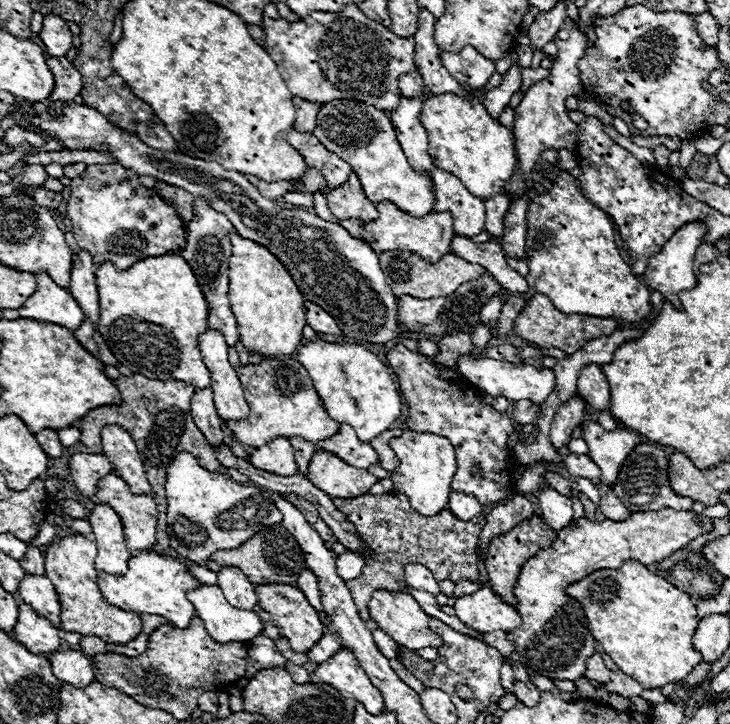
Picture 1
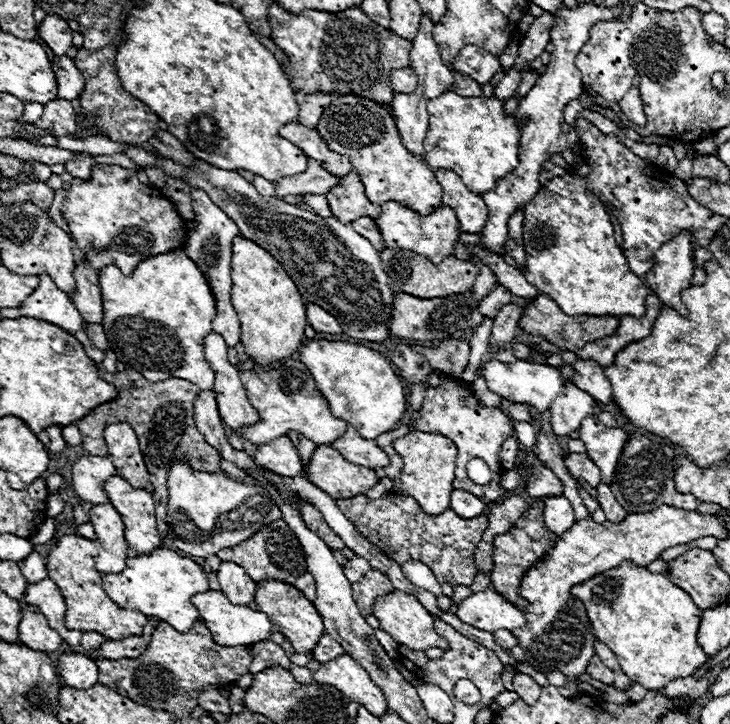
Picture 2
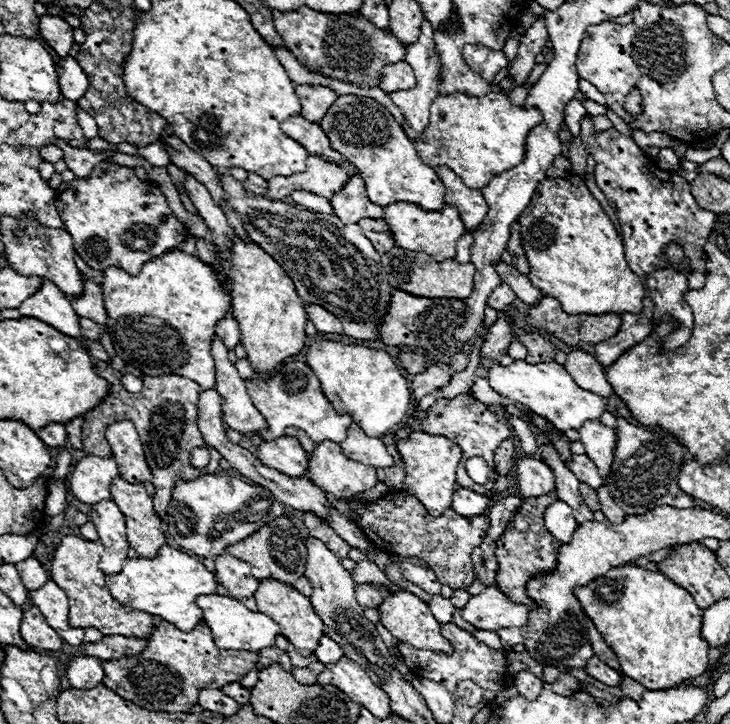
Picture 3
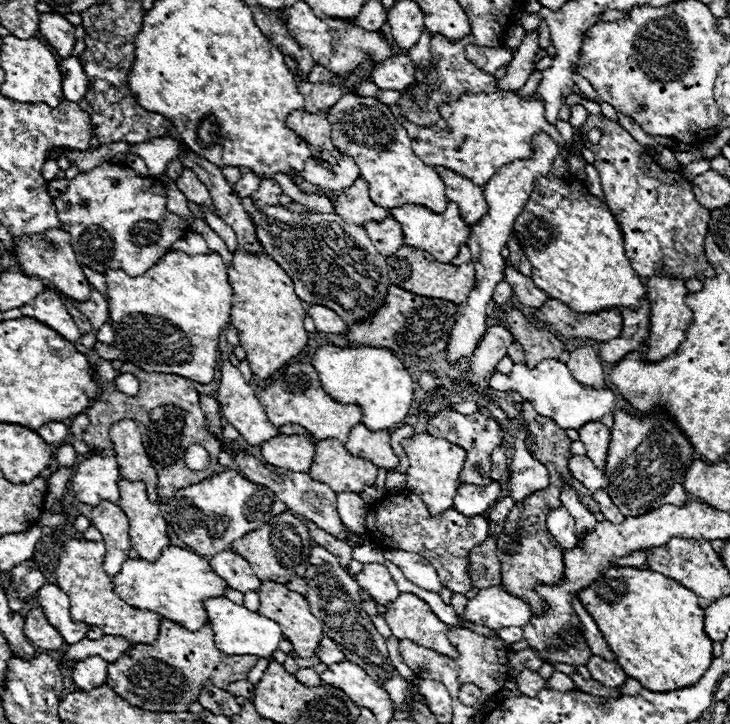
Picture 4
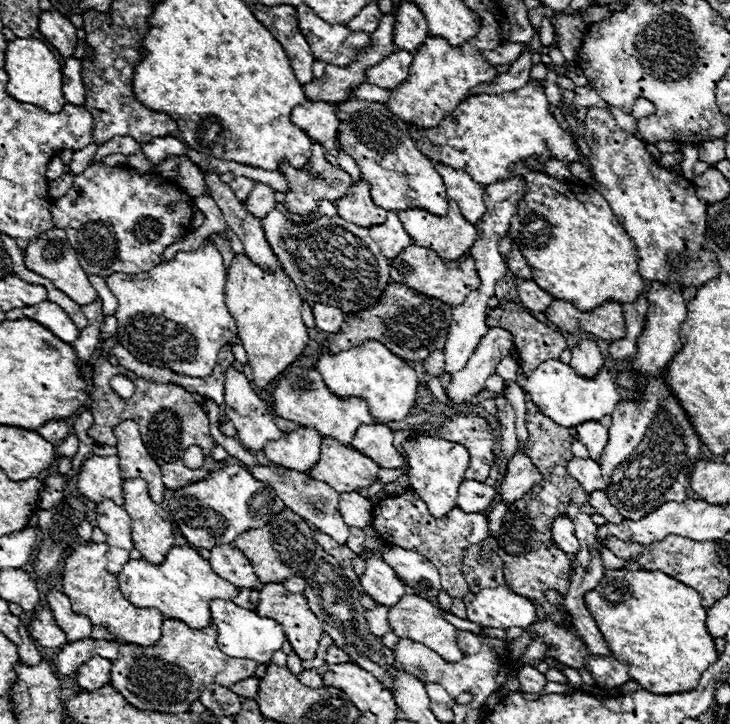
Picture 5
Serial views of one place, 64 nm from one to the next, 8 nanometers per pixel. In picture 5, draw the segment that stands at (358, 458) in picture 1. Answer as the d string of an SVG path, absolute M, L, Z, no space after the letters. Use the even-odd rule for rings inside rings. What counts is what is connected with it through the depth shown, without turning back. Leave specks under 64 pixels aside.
M364 424L354 434L350 446L364 456L376 460L380 468L404 468L406 460L392 446L392 430L388 426Z

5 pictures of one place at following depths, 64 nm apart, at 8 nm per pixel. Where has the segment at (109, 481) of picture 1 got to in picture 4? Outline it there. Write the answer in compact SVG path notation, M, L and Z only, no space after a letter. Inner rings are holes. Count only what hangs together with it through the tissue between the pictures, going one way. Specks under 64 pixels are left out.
M122 478L118 480L118 490L118 506L128 516L132 548L140 554L142 560L158 560L162 548L170 546L166 534L166 520L162 518L158 504L148 500L144 482L130 482Z

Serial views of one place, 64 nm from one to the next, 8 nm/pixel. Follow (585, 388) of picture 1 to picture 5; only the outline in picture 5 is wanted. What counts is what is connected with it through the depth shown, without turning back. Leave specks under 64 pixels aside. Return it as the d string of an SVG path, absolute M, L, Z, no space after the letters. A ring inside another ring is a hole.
M580 340L580 344L576 348L572 348L570 368L576 368L578 376L594 378L594 376L598 376L602 364L604 364L604 356L596 342Z

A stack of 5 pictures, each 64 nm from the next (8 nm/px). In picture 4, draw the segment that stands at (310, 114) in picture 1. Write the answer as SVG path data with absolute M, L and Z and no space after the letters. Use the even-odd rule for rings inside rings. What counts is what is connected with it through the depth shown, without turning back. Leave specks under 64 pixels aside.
M298 82L298 92L304 96L304 110L308 114L326 112L332 104L336 104L336 100L340 100L340 96L346 94L338 86L310 84L310 82Z

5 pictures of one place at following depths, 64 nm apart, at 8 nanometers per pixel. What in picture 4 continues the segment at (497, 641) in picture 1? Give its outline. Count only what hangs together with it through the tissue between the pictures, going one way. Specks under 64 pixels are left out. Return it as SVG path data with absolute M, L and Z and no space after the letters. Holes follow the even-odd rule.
M502 628L502 630L498 630L498 638L504 642L504 644L511 645L514 642L518 642L518 640L522 640L524 638L524 632L522 628Z

